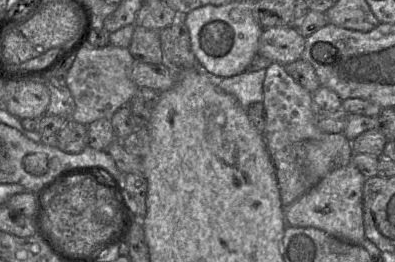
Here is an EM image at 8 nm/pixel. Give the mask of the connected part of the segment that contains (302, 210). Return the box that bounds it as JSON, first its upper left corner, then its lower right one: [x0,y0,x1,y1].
[285,162,366,245]

